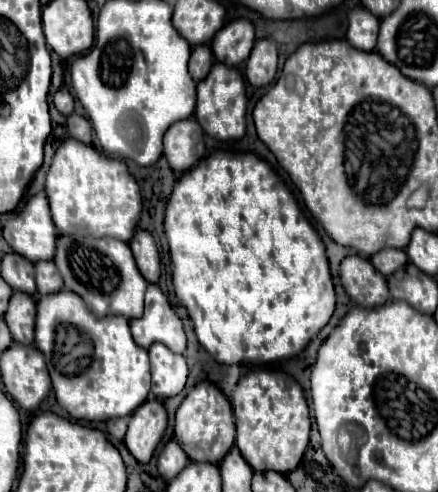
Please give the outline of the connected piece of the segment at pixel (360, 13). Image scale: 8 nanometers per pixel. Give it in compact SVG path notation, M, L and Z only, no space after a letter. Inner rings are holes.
M358 6L348 14L346 38L354 48L372 52L376 46L376 40L378 40L378 26L380 26L380 20L374 18L374 14L370 14L370 10Z

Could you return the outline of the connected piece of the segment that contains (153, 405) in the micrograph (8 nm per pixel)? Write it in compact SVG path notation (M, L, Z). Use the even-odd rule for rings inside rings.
M150 398L146 400L142 406L138 406L138 410L134 410L134 414L128 420L128 432L126 432L126 446L130 450L130 454L146 464L150 462L164 430L166 430L166 408L160 400Z

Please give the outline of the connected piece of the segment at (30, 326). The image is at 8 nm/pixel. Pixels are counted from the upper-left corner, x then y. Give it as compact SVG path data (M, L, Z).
M14 292L4 314L4 320L12 332L12 340L18 344L34 342L34 318L36 318L36 302L30 294Z

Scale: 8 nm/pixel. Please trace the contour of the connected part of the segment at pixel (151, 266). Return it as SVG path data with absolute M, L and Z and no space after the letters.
M136 230L134 238L130 240L130 250L134 252L138 270L148 282L158 282L160 278L160 256L156 242L148 230Z

